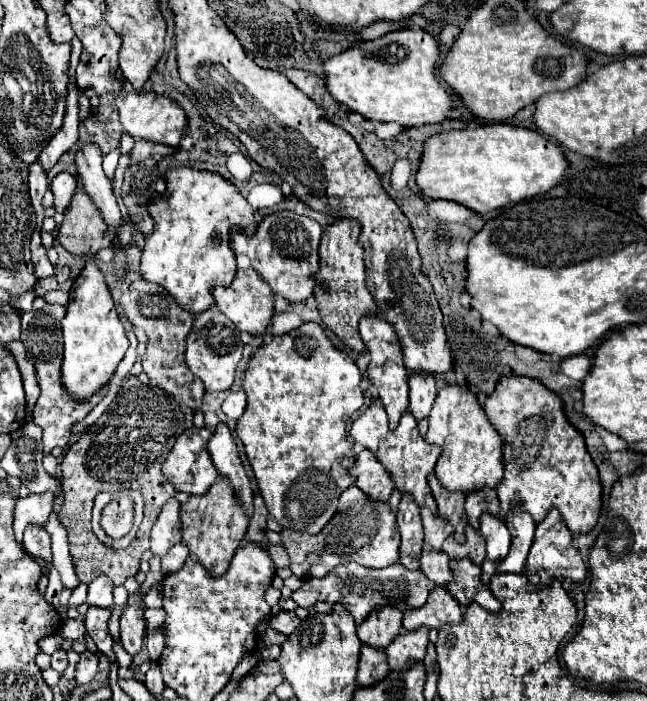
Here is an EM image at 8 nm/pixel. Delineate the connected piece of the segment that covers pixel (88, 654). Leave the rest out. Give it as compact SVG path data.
M85 650L81 654L81 660L77 662L77 668L75 668L75 682L77 684L89 684L95 674L97 674L97 654L91 652L91 650Z

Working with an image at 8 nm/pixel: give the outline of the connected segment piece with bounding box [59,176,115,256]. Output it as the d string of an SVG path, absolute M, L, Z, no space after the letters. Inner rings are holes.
M77 176L77 190L59 226L59 242L65 250L81 256L95 256L101 248L111 246L115 230L107 228L95 202L83 192L83 182Z

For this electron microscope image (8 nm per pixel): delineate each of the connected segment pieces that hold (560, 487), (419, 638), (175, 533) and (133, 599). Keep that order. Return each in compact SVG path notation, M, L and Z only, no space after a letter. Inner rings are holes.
M509 374L509 376L503 376L495 392L487 396L485 414L503 438L505 476L501 484L495 488L501 502L499 518L505 520L505 514L515 504L523 504L523 508L531 512L535 522L545 518L549 508L557 508L571 532L589 532L597 524L597 516L601 510L601 484L599 484L597 468L587 452L583 434L565 416L563 400L553 390L545 388L537 378Z
M421 628L421 632L405 632L399 634L387 648L387 660L389 668L407 668L409 664L425 658L425 648L429 644L427 628Z
M173 496L159 512L159 520L151 532L151 552L155 556L163 556L169 546L181 540L181 522L179 522L179 500Z
M141 590L129 594L121 616L121 642L131 656L141 650L143 636L145 636L145 618L143 618L145 594L147 592Z

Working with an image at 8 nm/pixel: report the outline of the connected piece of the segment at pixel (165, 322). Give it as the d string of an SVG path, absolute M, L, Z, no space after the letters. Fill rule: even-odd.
M143 278L135 280L129 286L129 290L121 296L121 306L123 306L123 314L129 318L129 322L137 328L143 328L149 338L147 352L141 360L143 372L151 378L151 382L155 382L167 394L179 396L183 406L197 410L203 404L205 388L203 388L203 382L195 374L191 374L191 370L185 364L185 338L193 328L195 314L187 312L185 308L179 308L179 304L175 304L173 296L167 290L159 288L159 284L151 284Z

